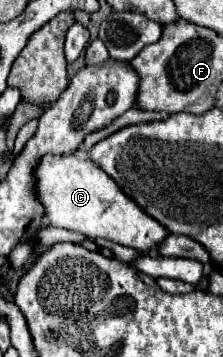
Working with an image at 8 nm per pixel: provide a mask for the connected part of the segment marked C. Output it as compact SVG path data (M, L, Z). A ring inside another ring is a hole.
M46 154L34 168L36 198L44 208L50 226L78 232L86 238L104 238L140 252L152 250L162 242L168 230L152 220L134 200L130 200L116 182L106 176L92 160L80 160L76 154Z

